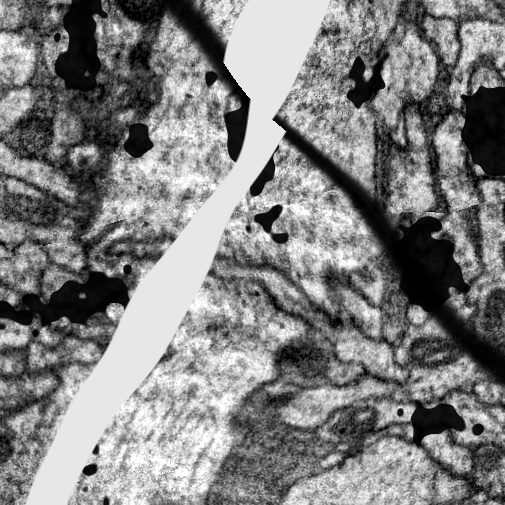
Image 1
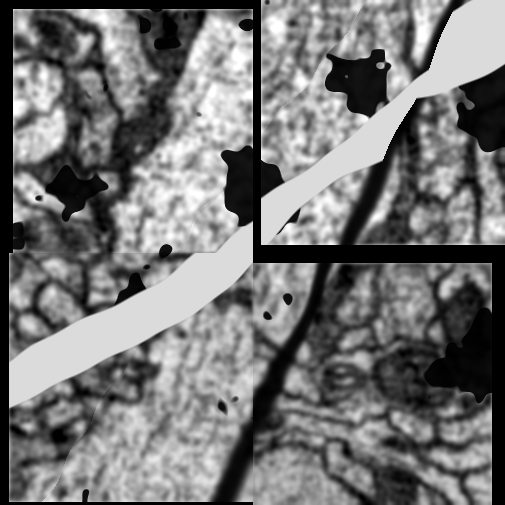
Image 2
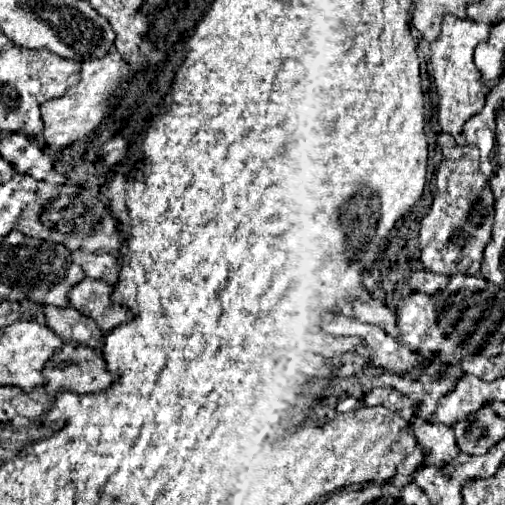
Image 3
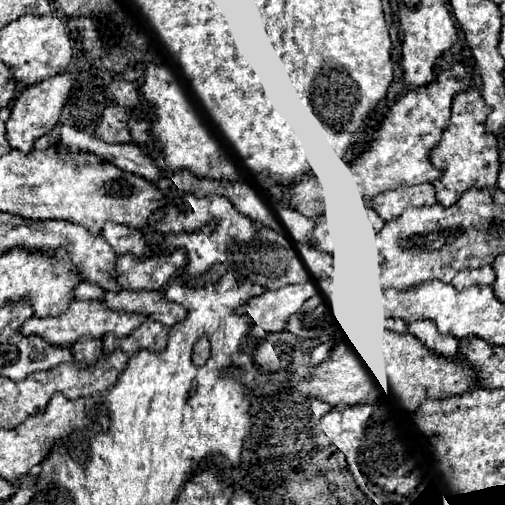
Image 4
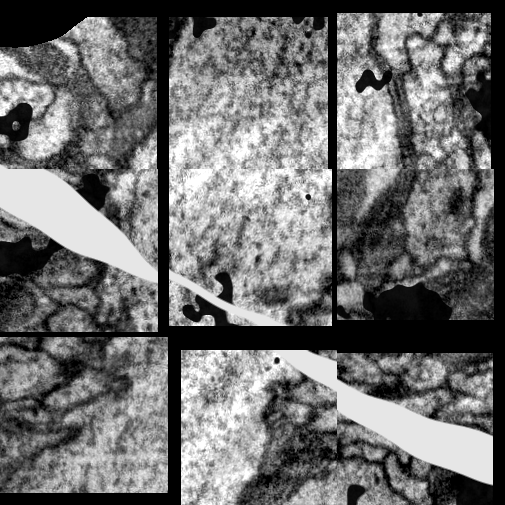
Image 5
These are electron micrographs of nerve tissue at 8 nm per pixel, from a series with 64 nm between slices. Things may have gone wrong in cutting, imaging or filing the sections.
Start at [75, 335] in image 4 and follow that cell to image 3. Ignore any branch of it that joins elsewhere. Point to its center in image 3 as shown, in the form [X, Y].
[16, 357]

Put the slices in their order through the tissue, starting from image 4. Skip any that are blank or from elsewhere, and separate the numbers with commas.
4, 1, 2, 5, 3

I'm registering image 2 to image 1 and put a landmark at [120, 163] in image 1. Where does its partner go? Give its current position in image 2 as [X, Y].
[142, 193]

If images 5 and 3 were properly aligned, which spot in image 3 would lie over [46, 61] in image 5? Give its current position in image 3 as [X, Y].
[79, 33]

